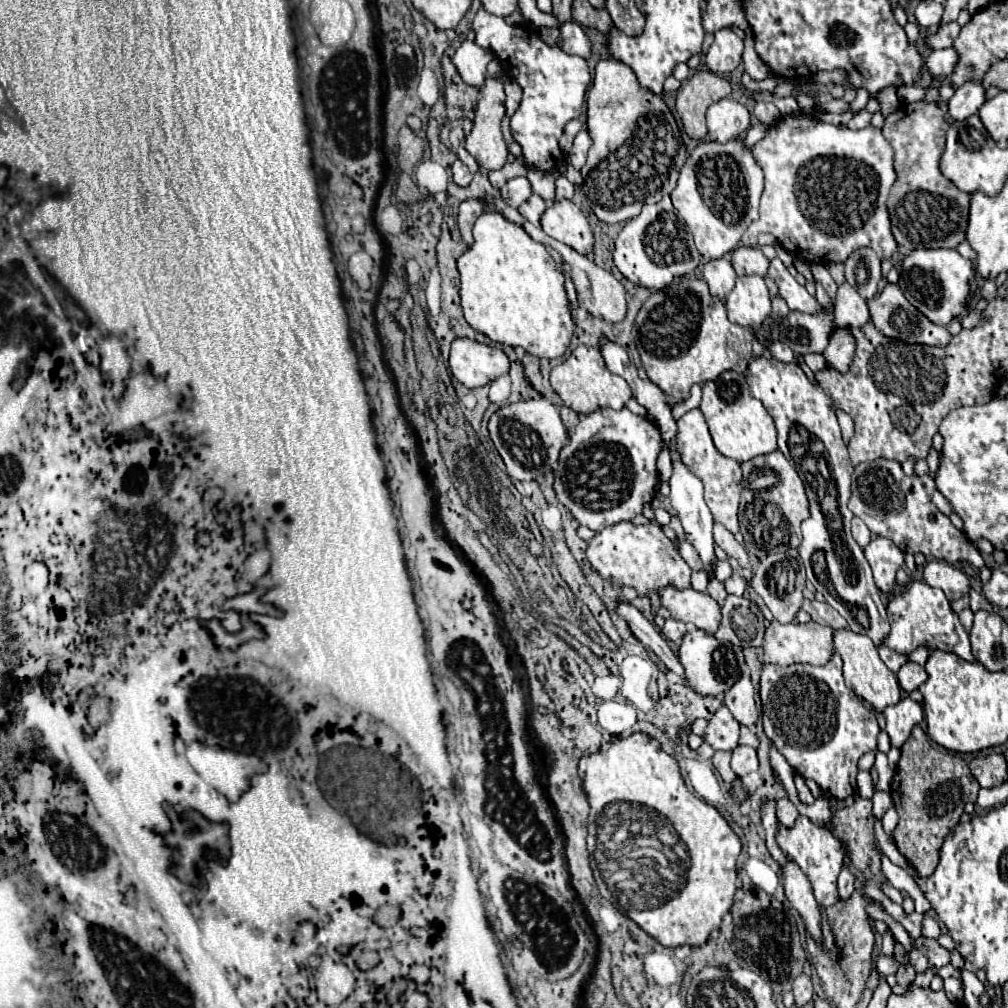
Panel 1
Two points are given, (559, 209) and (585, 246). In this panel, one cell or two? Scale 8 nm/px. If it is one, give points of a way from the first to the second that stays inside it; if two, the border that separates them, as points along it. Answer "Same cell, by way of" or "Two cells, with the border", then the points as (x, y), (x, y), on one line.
Same cell, by way of (587, 232)

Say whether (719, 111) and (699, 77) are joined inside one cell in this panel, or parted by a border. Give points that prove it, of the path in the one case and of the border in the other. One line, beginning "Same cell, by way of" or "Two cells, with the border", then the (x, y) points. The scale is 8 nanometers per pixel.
Two cells, with the border (708, 140), (708, 129), (707, 122), (705, 119), (706, 110), (714, 102), (719, 102), (724, 98), (732, 97)

